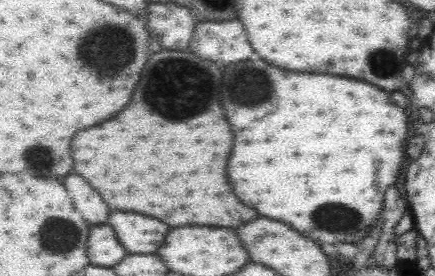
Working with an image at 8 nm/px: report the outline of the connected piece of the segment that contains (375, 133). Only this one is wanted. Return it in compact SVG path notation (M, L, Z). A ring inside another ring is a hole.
M251 60L251 64L229 64L223 70L221 104L233 130L233 148L227 164L233 194L261 216L285 222L299 234L319 230L319 234L305 236L319 245L361 240L381 214L385 190L401 172L407 138L407 116L403 110L391 102L387 92L353 78L287 72L273 64L265 66L263 60ZM249 68L251 78L255 78L251 80L251 86L245 84ZM325 204L341 204L341 210L315 210L325 208Z

